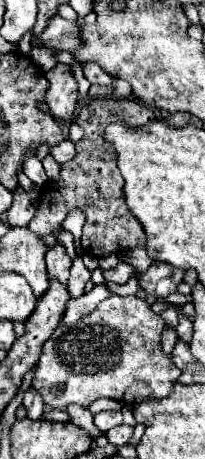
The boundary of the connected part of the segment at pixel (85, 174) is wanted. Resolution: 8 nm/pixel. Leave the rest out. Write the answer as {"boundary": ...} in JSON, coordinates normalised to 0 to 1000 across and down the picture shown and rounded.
{"boundary":[[[620,214],[444,218],[434,227],[415,227],[385,240],[385,253],[366,261],[366,270],[415,283],[415,296],[366,314],[376,318],[366,344],[298,362],[298,383],[278,397],[239,397],[200,410],[200,436],[180,444],[171,475],[132,492],[171,514],[190,519],[229,510],[268,514],[268,501],[298,497],[337,462],[405,458],[424,475],[405,492],[405,545],[434,558],[502,562],[551,549],[707,536],[698,497],[620,458],[620,444],[600,431],[600,388],[571,370],[561,331],[502,305],[502,283],[522,266],[561,266],[561,257],[629,266],[629,275],[698,275],[707,266],[737,266],[756,253],[707,227],[678,227]]]}

